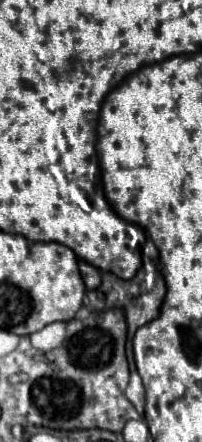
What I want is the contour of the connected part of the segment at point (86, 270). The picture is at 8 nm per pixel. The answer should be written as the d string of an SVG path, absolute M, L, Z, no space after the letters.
M79 262L79 270L81 270L81 276L83 276L83 280L85 280L85 286L87 286L87 290L93 290L93 288L97 288L99 284L101 284L101 274L99 274L99 270L95 268L95 266L91 266L89 262Z

